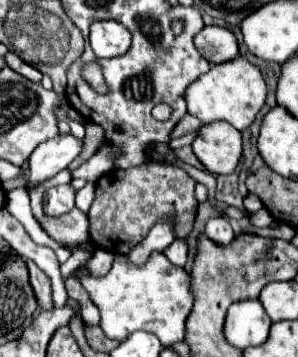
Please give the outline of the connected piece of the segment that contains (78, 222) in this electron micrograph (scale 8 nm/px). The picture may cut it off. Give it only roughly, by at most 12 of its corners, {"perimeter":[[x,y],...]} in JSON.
{"perimeter":[[32,192],[34,218],[60,246],[72,250],[90,240],[88,218],[78,208],[50,218]]}

